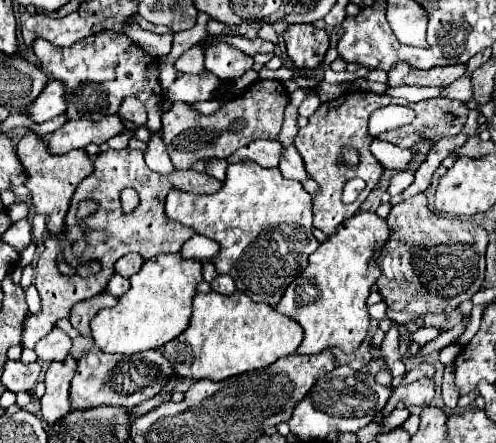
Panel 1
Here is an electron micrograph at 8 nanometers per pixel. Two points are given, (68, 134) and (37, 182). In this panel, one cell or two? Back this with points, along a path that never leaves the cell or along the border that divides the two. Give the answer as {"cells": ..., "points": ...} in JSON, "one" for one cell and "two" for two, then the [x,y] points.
{"cells":"two","points":[[44,139],[46,146],[48,147],[49,153],[55,155],[67,154],[72,150],[84,149]]}

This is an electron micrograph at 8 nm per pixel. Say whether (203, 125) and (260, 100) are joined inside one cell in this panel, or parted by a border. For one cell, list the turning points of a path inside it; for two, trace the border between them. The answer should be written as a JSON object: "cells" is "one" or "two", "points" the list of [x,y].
{"cells":"one","points":[[250,104]]}

